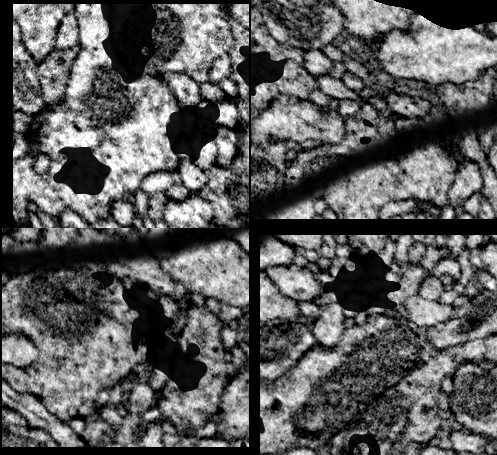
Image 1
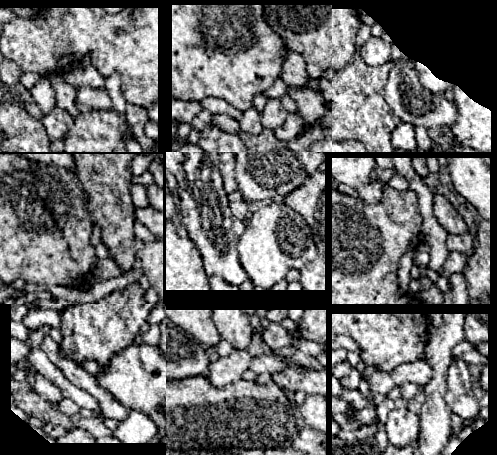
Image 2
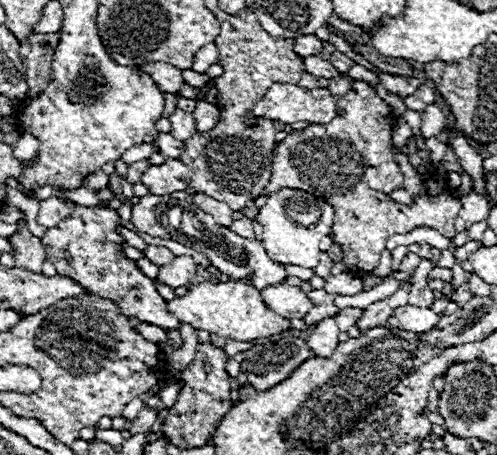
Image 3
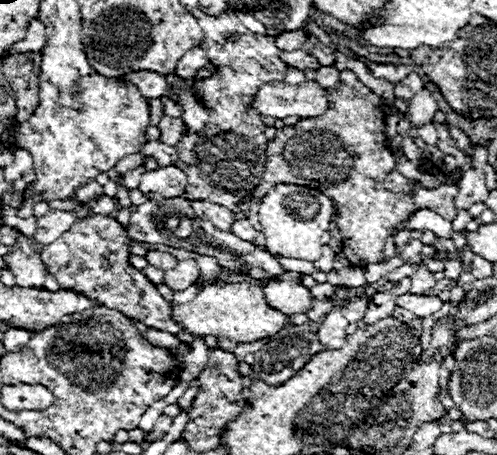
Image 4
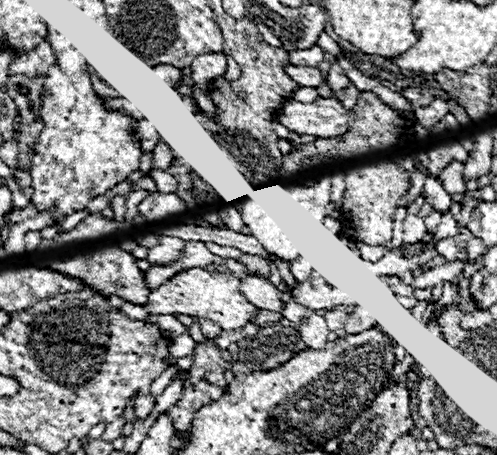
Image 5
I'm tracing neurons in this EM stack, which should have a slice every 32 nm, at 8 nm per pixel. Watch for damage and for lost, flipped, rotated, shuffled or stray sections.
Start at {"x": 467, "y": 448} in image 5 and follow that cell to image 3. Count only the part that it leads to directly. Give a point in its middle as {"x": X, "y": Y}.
{"x": 466, "y": 448}

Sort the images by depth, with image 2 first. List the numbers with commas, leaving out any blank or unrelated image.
2, 1, 3, 4, 5

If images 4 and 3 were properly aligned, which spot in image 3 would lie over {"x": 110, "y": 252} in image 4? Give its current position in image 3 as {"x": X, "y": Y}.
{"x": 108, "y": 240}

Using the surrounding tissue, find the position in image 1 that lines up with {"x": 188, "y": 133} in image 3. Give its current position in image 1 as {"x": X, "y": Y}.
{"x": 207, "y": 161}

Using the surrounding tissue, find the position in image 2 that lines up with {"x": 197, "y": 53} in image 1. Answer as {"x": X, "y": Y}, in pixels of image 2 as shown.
{"x": 323, "y": 48}

